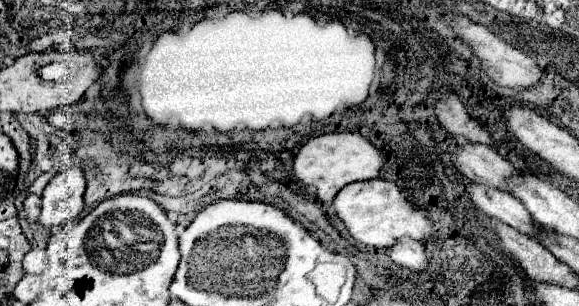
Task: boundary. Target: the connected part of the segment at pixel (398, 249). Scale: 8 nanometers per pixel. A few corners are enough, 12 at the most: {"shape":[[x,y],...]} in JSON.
{"shape":[[402,238],[384,252],[394,264],[422,270],[428,262],[424,246]]}

